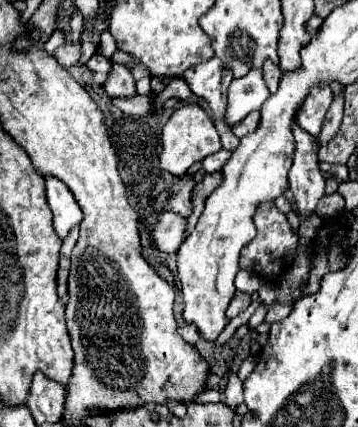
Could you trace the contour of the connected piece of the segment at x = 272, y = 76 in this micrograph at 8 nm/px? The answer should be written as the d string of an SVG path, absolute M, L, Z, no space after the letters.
M266 60L266 62L264 62L264 66L262 66L262 70L264 70L264 80L266 80L266 84L268 84L270 92L274 94L274 92L278 90L278 82L280 82L282 72L280 72L280 68L278 68L272 60Z

